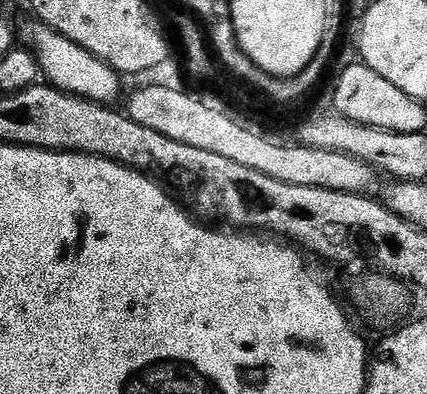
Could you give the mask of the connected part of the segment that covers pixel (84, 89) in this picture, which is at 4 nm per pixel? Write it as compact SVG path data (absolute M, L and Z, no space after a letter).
M35 24L22 30L22 38L25 38L27 45L33 54L38 56L41 75L51 85L65 90L68 94L79 94L81 98L89 98L95 102L105 104L115 103L115 98L120 94L121 75L111 70L102 60L98 60L86 48L66 40L57 30L52 30L49 26Z

